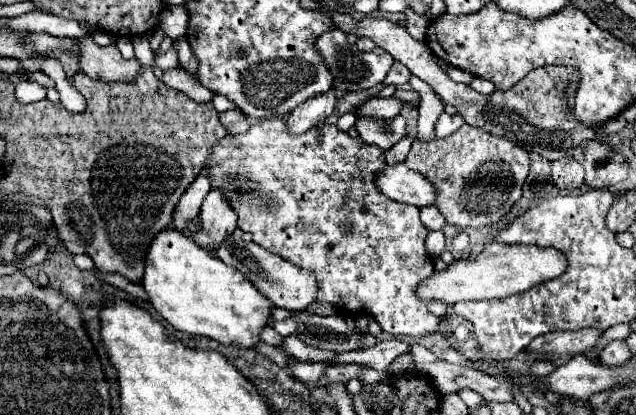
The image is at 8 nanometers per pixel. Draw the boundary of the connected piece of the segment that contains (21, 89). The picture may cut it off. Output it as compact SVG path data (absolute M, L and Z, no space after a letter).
M22 80L16 84L16 98L22 104L30 104L30 102L38 102L46 98L46 88L28 80Z

